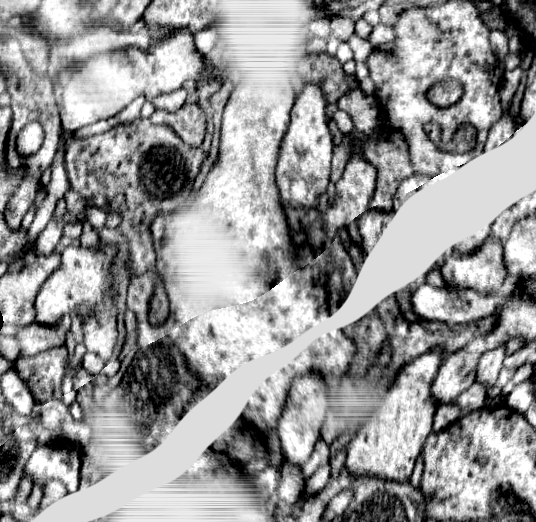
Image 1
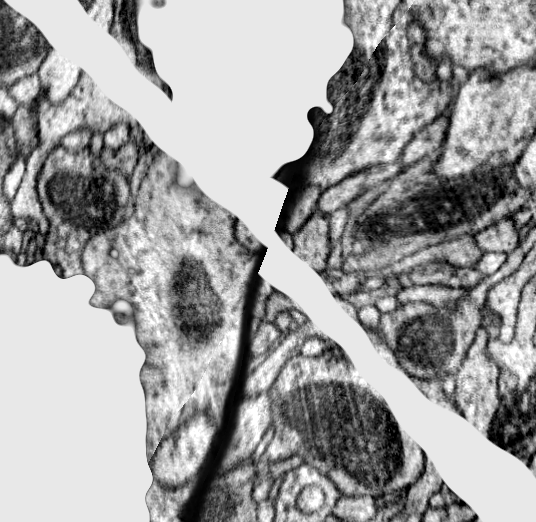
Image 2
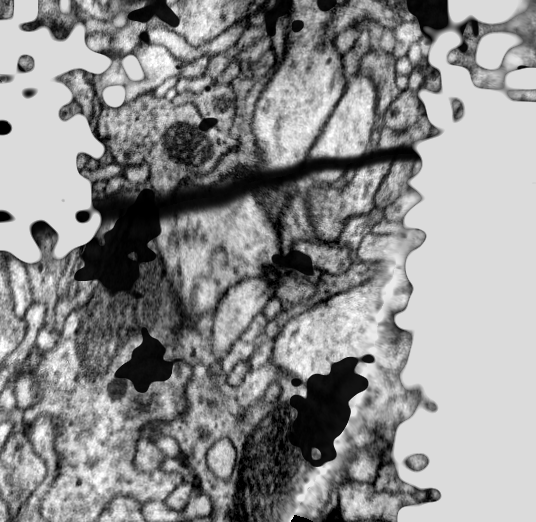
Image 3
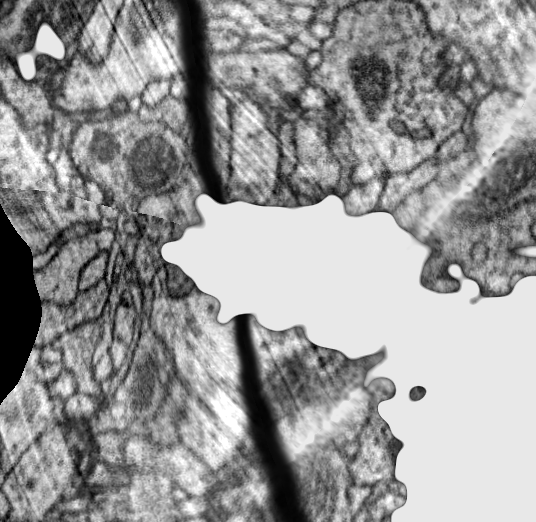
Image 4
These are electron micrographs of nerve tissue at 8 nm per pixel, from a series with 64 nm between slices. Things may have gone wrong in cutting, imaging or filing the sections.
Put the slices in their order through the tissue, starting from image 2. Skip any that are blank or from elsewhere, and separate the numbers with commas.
2, 4, 1, 3

